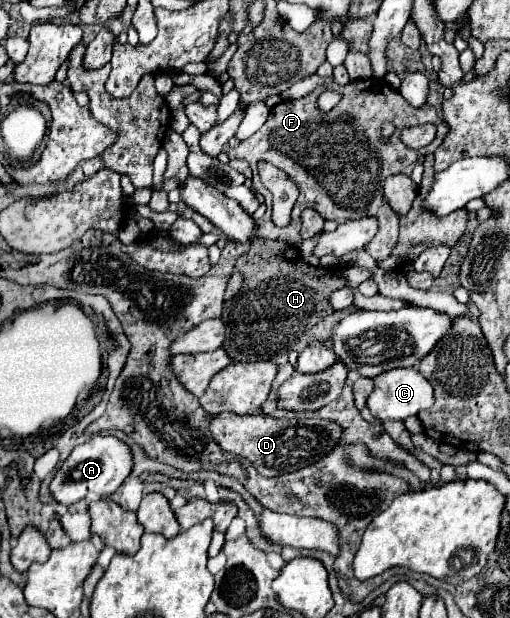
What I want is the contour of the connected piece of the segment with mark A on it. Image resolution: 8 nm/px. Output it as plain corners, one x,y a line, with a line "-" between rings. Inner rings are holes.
94,436
90,442
76,446
70,452
70,456
62,462
62,466
56,470
50,482
50,494
56,502
66,506
86,498
88,492
106,496
122,486
130,470
132,470
132,454
124,442
120,442
114,436

